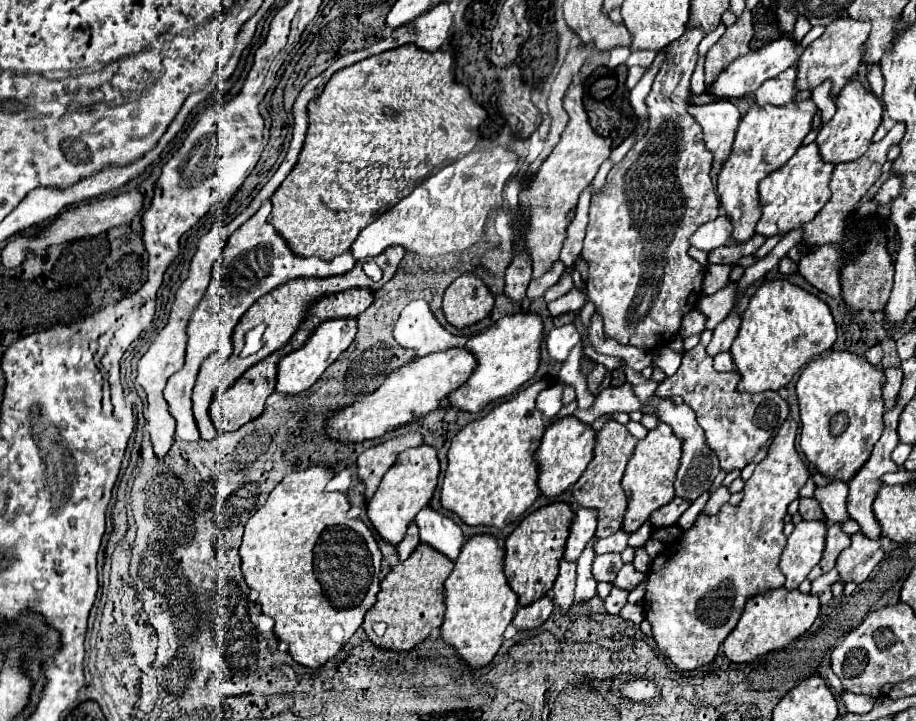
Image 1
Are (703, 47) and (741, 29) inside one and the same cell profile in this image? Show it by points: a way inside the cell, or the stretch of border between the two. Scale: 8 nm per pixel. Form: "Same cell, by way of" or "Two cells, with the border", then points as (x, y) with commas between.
Two cells, with the border (704, 58), (707, 55), (707, 51), (727, 31), (727, 27)

